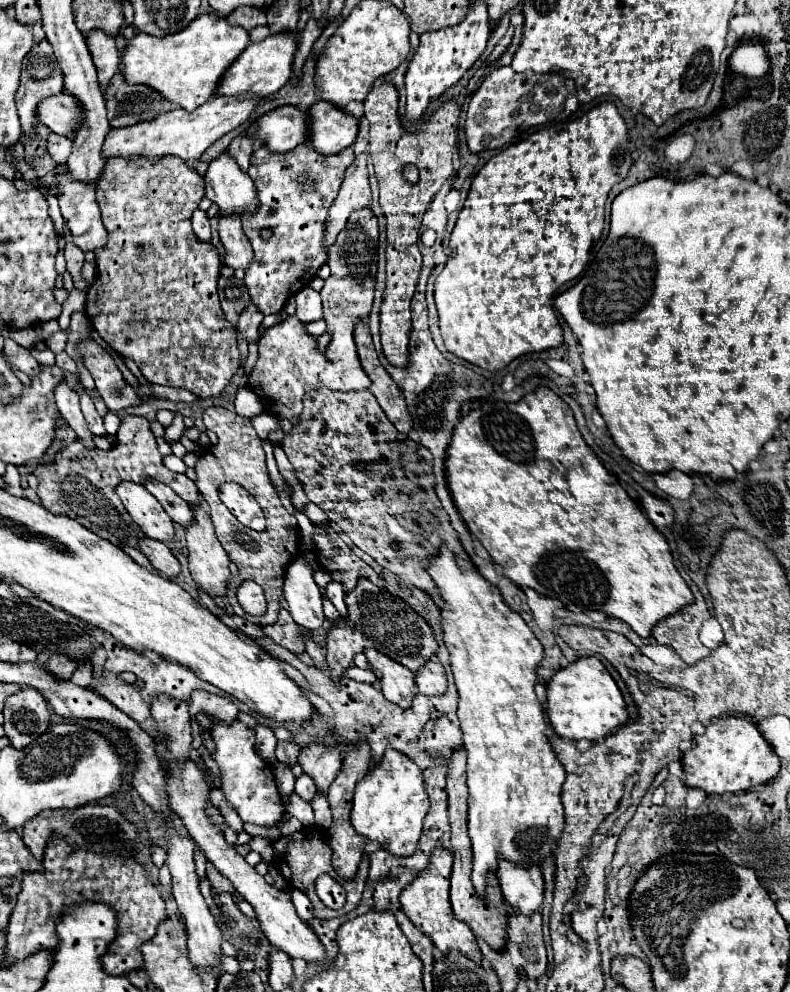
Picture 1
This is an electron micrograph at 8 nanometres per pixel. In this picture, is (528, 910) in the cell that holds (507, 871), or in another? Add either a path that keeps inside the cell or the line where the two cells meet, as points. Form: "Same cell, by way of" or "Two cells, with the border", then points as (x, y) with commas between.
Same cell, by way of (531, 901)

